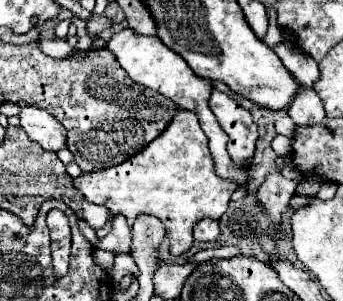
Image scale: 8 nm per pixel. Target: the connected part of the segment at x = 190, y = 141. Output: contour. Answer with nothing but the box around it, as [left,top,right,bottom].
[74,108,238,256]

